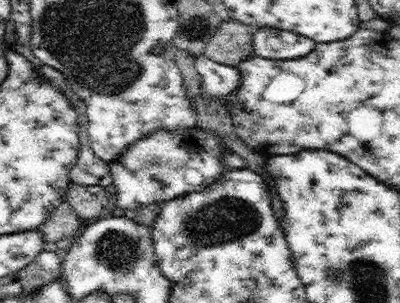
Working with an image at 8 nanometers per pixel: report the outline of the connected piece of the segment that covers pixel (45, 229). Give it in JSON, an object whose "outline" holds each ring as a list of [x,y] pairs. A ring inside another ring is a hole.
{"outline":[[[63,202],[56,208],[46,223],[42,224],[40,231],[46,242],[60,241],[63,238],[74,236],[74,232],[78,229],[80,217],[74,212],[67,202]]]}

